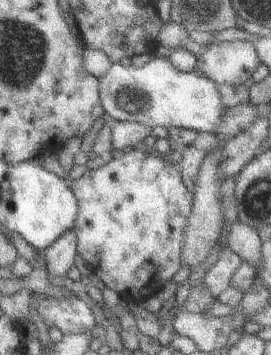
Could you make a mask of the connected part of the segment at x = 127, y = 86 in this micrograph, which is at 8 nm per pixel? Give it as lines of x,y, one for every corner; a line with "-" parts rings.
151,58
143,66
123,66
112,62
110,68
97,78
99,101
109,122
130,121
140,123
147,127
163,126
164,128
182,127
191,131
209,134
214,133
221,122
221,116
225,111
221,96
214,82
194,71
180,72
176,70
166,59

